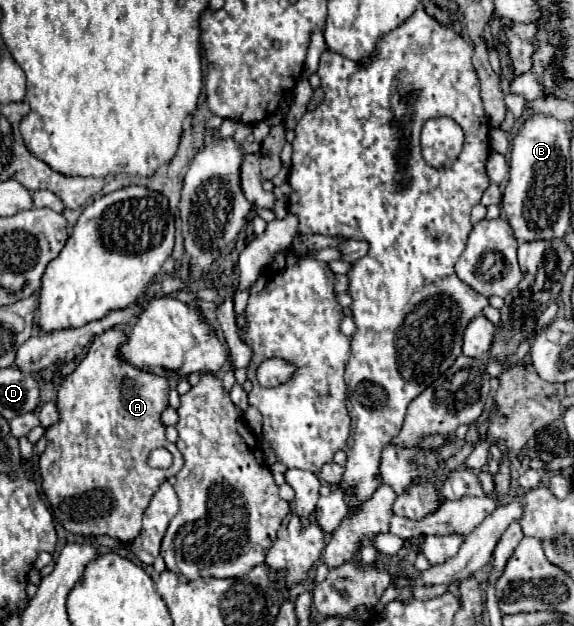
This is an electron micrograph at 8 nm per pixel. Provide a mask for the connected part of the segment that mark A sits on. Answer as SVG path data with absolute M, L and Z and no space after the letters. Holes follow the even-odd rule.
M108 329L106 333L98 335L82 363L62 381L56 397L60 421L48 427L44 433L48 447L40 455L38 471L50 509L66 531L84 537L110 535L122 543L130 543L140 533L142 513L148 507L152 495L164 481L182 469L184 459L178 447L166 439L166 427L160 421L162 411L168 407L168 379L124 363L118 357L118 349L124 343L124 337L126 335L118 329ZM156 447L166 447L172 453L174 463L168 469L152 469L146 463L148 453Z

